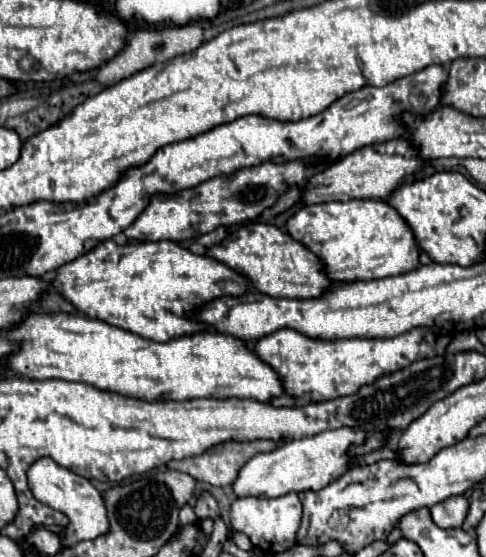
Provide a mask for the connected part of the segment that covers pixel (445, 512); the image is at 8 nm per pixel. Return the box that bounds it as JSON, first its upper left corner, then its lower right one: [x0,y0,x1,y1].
[431,495,469,527]

